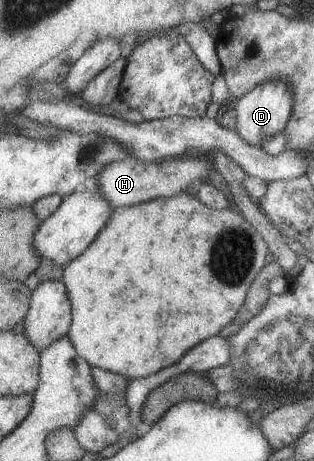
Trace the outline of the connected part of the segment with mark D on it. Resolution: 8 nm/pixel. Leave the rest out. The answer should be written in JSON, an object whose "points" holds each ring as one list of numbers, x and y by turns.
{"points":[[269,81,257,84,237,99,235,110,235,131,253,147,258,147,266,137,273,137,287,125,292,110,292,95,286,83]]}

